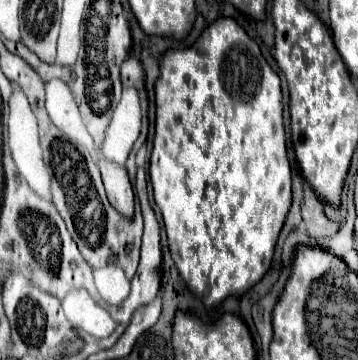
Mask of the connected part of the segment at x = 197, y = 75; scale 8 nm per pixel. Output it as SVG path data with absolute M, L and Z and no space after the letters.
M216 19L214 23L206 25L198 41L188 49L168 49L160 59L160 75L156 79L156 135L154 135L154 149L150 157L150 181L154 189L156 205L162 213L168 245L172 259L178 267L180 277L186 281L190 291L204 299L204 305L210 309L222 303L230 295L242 295L250 287L254 287L264 273L270 269L274 247L284 225L286 213L292 201L292 183L290 183L290 165L286 157L286 137L282 127L282 87L278 75L266 63L260 53L260 47L246 35L246 31L234 19Z

